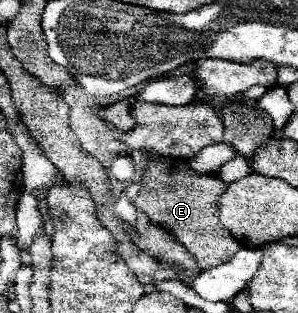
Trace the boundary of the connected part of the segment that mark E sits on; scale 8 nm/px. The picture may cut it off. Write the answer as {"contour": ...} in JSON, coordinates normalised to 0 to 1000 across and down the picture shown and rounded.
{"contour":[[[540,505],[500,518],[500,550],[473,581],[460,665],[493,684],[513,716],[554,722],[587,760],[654,818],[674,863],[768,837],[802,805],[802,773],[735,709],[735,633],[762,607],[762,588],[728,562],[654,562],[621,511]]]}

